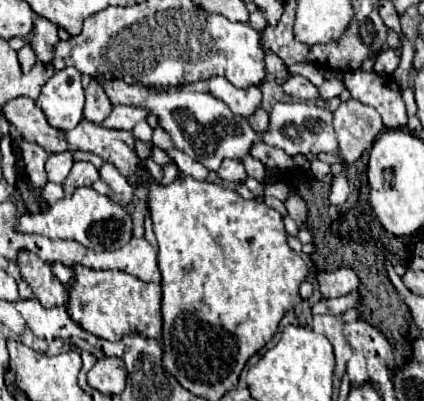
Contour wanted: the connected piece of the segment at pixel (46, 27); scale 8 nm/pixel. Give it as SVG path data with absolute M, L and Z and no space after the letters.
M35 18L29 44L31 44L33 52L37 54L37 60L41 60L43 64L49 64L53 58L53 46L57 42L59 42L57 26L53 22L49 22L47 18Z

